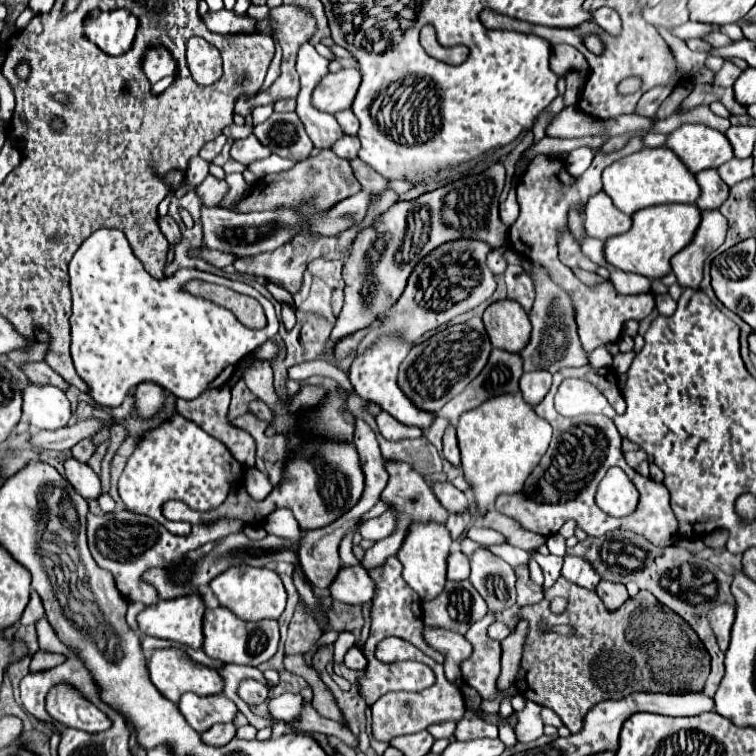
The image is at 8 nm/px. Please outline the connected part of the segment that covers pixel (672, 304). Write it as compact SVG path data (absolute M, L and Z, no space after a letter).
M654 293L654 299L660 315L672 315L676 311L676 301L668 293Z

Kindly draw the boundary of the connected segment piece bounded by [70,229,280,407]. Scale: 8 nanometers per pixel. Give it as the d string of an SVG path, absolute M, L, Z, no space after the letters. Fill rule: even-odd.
M98 229L80 245L70 261L70 287L74 301L70 317L72 359L76 373L88 387L88 397L100 407L118 407L124 401L128 389L136 387L142 381L162 383L166 391L184 399L194 399L210 387L222 387L232 379L232 373L240 359L250 355L264 341L272 339L278 333L280 325L274 313L274 305L262 293L242 281L230 281L198 269L178 269L174 275L162 279L150 277L148 271L144 271L142 263L130 251L126 235L118 229ZM190 279L224 285L232 291L258 299L268 317L268 325L260 331L254 331L244 327L226 308L206 299L190 299L190 293L180 291L180 287Z

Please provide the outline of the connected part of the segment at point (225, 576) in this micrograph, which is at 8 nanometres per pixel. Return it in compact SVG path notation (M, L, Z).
M250 565L230 567L210 583L214 595L218 597L222 607L228 607L244 621L260 621L260 619L278 619L286 607L286 589L282 579L272 569L256 569Z

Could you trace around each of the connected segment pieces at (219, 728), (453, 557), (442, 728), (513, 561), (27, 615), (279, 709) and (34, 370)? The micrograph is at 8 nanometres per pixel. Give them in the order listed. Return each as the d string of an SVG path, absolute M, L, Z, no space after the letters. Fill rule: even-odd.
M232 723L214 725L214 727L210 727L208 731L202 733L202 741L204 741L206 745L214 745L214 747L226 745L226 743L230 743L234 737L236 737L236 727L234 727Z
M454 551L448 557L448 579L450 581L464 581L468 579L468 557L462 551Z
M452 721L438 723L438 725L430 725L428 727L428 731L432 733L434 739L450 739L454 735L454 729L456 729L456 723L452 723Z
M496 545L496 547L488 547L494 555L502 557L506 563L510 563L512 567L520 567L520 565L528 565L530 561L530 551L512 547L512 545Z
M36 591L30 593L30 601L22 613L22 625L30 625L30 623L36 623L40 617L44 615L44 607L40 603L40 595L36 595Z
M284 693L270 701L274 719L284 719L284 721L300 719L302 707L304 707L304 699L302 699L302 695L296 695L296 693Z
M44 361L22 363L22 365L20 365L20 369L22 369L22 373L24 373L32 383L36 383L36 385L52 383L52 385L60 387L62 391L66 391L66 389L68 389L68 383L66 383L64 379L60 379L60 375L58 375L54 369L50 369L50 365L48 365L48 363L44 363Z

